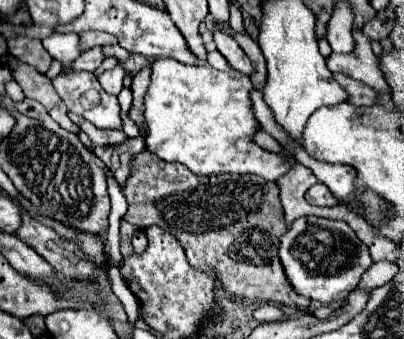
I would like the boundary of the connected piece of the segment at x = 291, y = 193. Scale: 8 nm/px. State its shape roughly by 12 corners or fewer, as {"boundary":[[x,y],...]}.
{"boundary":[[291,171],[277,185],[287,223],[301,215],[319,215],[305,201],[317,183],[311,171]]}

